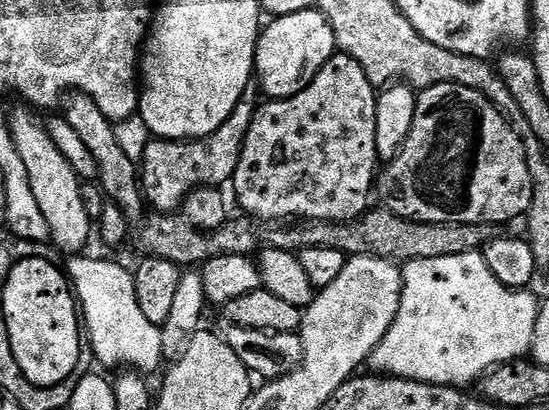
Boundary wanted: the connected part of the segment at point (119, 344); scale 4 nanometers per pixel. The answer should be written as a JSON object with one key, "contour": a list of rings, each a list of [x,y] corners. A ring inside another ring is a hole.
{"contour":[[[76,256],[72,262],[72,270],[76,274],[80,274],[80,287],[77,285],[74,290],[75,297],[78,299],[79,309],[82,311],[82,322],[89,329],[90,340],[92,341],[93,352],[95,354],[95,361],[101,366],[120,366],[116,368],[127,368],[132,372],[139,372],[145,376],[151,376],[160,365],[166,362],[164,353],[162,352],[162,332],[159,326],[150,324],[150,320],[146,320],[146,316],[142,312],[142,308],[138,308],[138,295],[134,292],[134,280],[132,279],[133,271],[128,270],[124,266],[119,266],[116,262],[107,262],[106,259],[100,258],[80,258],[84,256]]]}

